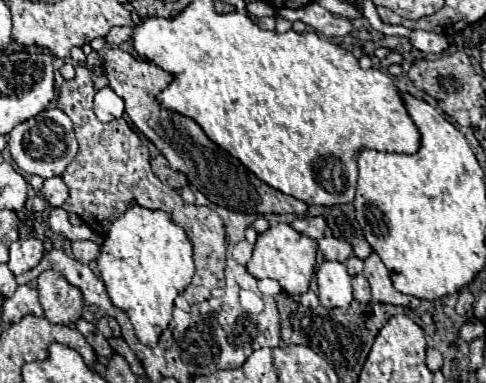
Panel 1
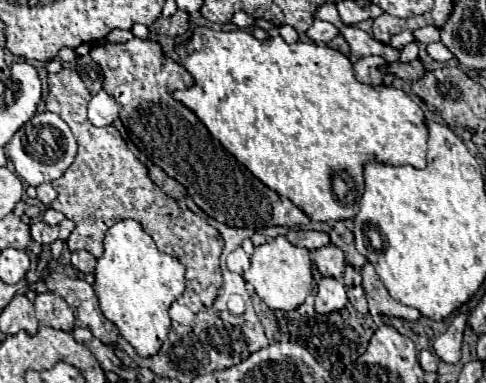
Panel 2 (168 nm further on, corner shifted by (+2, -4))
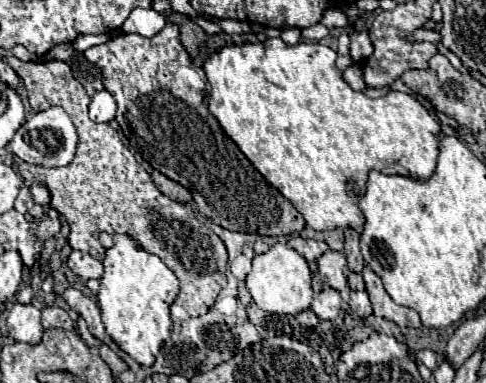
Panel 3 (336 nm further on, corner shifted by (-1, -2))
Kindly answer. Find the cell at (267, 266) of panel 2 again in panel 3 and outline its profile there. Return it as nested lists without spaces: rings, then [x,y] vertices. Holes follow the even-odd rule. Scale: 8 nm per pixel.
[[[277,243],[267,253],[253,257],[253,269],[245,279],[245,287],[251,293],[255,305],[267,313],[277,315],[297,315],[309,309],[313,301],[311,289],[311,271],[307,261],[289,245]]]

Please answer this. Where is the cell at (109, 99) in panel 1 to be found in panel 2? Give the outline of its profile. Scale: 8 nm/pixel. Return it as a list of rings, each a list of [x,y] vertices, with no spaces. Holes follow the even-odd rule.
[[[106,91],[96,93],[88,103],[88,119],[96,127],[112,125],[118,119],[118,111],[120,111],[120,105]]]

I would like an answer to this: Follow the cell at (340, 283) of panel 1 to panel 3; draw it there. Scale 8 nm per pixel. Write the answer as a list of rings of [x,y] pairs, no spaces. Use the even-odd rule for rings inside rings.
[[[323,287],[323,291],[313,299],[311,311],[321,321],[335,319],[339,315],[339,311],[341,311],[341,297],[339,297],[339,293],[335,289],[331,289],[331,287]]]

